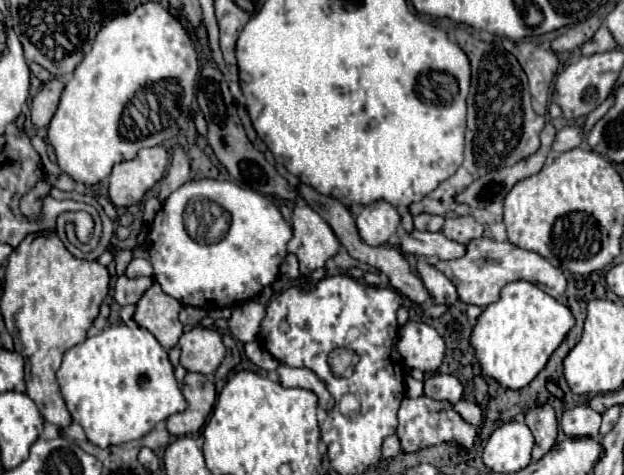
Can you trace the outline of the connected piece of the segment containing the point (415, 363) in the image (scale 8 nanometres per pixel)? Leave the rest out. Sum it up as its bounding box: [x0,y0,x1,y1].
[395,322,445,374]

